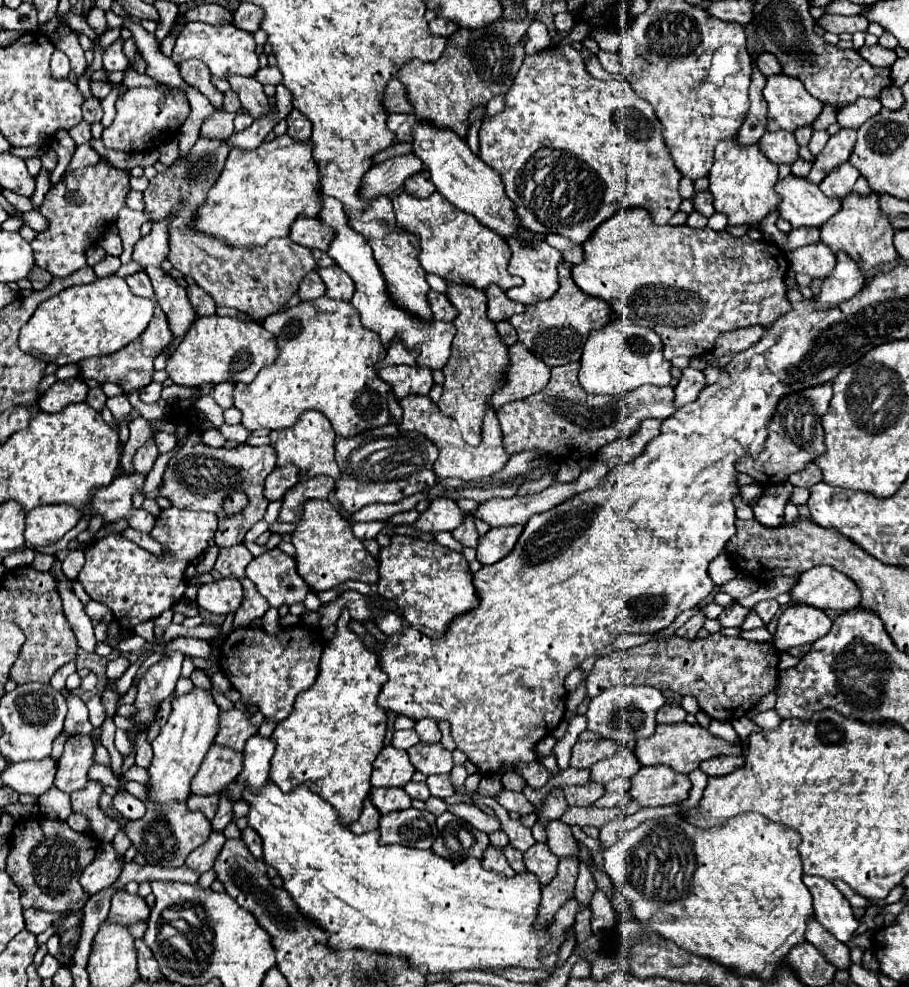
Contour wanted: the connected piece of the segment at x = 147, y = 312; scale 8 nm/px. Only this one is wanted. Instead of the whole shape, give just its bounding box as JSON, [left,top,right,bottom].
[19,276,153,366]

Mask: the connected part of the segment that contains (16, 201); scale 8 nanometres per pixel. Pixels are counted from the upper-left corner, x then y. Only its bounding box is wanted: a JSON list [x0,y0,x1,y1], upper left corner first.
[8,191,33,212]

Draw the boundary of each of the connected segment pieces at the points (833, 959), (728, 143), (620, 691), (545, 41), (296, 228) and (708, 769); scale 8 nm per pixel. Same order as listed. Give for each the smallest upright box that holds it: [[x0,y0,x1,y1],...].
[[805,920,851,970],[709,138,779,226],[587,686,665,744],[525,20,553,56],[289,216,333,252],[699,756,745,776]]

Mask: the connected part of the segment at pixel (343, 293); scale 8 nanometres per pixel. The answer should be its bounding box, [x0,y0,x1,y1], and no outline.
[319,266,355,302]

